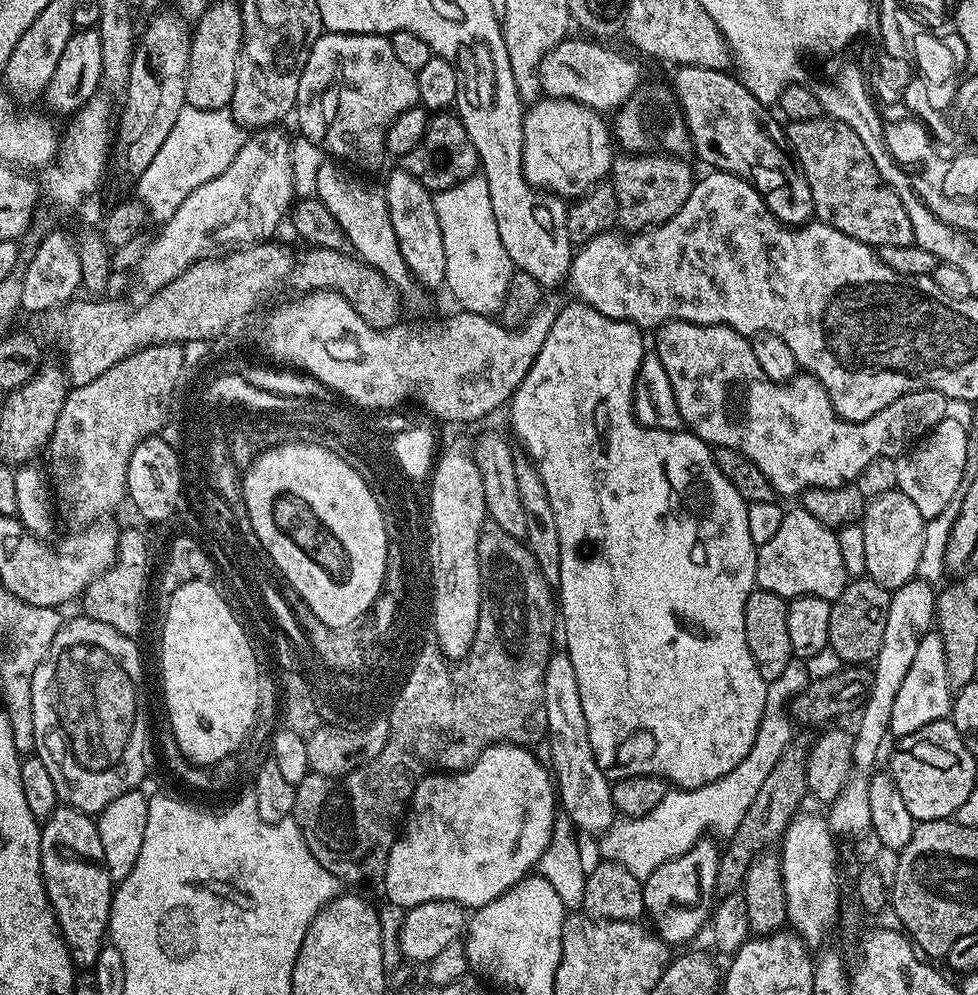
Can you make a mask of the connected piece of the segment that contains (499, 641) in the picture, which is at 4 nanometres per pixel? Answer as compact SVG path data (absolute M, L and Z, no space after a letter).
M485 519L480 531L480 541L478 542L478 558L480 559L480 578L483 580L482 602L480 603L480 613L478 614L478 630L474 634L474 642L468 655L462 660L449 662L439 647L427 646L423 648L417 656L415 663L410 668L398 692L390 705L388 737L386 746L382 746L382 754L374 758L369 764L363 764L360 768L348 772L345 776L323 776L317 772L309 771L306 778L296 785L296 797L294 798L294 810L291 819L302 830L302 838L306 846L310 846L310 854L330 870L330 874L340 881L341 885L348 884L376 884L379 885L386 874L388 865L388 855L392 849L398 835L398 829L402 824L402 817L405 815L408 802L412 799L412 792L418 786L418 782L424 776L433 774L447 774L458 772L468 768L486 749L492 748L495 744L519 744L521 746L536 746L540 739L548 736L548 719L546 718L546 708L544 702L544 675L546 674L546 662L554 651L552 645L552 631L558 628L558 600L554 595L553 585L546 582L534 554L528 549L524 540L514 538L502 526L498 526L492 519Z

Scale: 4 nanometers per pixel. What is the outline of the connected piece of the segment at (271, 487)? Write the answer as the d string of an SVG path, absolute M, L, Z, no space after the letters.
M295 442L278 444L273 448L266 448L255 457L249 465L247 472L243 475L243 495L246 510L248 511L250 522L253 524L253 532L261 539L264 546L276 555L278 566L284 568L284 573L292 576L293 583L297 584L301 591L308 595L308 604L316 608L320 616L324 616L327 623L345 623L351 616L356 616L359 608L364 608L367 600L374 603L374 594L382 588L384 571L387 568L387 532L386 525L383 524L383 514L378 502L374 498L370 484L356 473L336 453L321 444Z

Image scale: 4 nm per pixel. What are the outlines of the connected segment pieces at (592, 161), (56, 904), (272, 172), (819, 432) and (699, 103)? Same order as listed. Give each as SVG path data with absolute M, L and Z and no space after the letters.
M573 100L535 101L525 111L522 126L522 170L528 181L561 198L585 196L612 170L614 136L604 120L601 113Z
M57 806L40 829L40 873L50 906L68 947L73 965L90 970L106 946L114 882L102 854L96 821L87 812Z
M268 126L255 134L249 135L244 141L242 150L234 154L234 160L216 179L203 183L179 204L167 223L160 230L158 238L153 237L142 256L142 260L134 270L136 286L143 297L149 297L157 290L164 288L174 278L181 276L186 269L199 260L209 259L220 248L247 246L257 242L268 242L273 239L276 227L285 223L294 203L292 186L292 167L290 166L290 150L293 141L287 140L276 126Z
M669 320L660 325L655 336L656 357L670 377L670 386L674 386L674 396L678 398L678 408L682 410L685 425L705 445L733 448L746 454L746 458L750 458L750 462L754 462L754 466L766 474L770 486L774 486L780 498L799 497L807 488L833 488L855 482L858 474L862 474L862 470L866 470L874 458L899 457L917 440L927 436L950 412L947 396L933 388L923 388L890 402L890 406L878 410L878 414L862 422L850 422L837 414L826 390L815 376L797 374L783 384L774 383L762 366L758 366L749 337L724 324Z
M685 64L673 72L670 88L683 111L691 151L696 151L709 169L729 172L753 184L781 224L809 223L816 211L810 182L786 147L785 129L775 115L768 113L769 105L758 102L735 75L727 76L729 73L719 68Z

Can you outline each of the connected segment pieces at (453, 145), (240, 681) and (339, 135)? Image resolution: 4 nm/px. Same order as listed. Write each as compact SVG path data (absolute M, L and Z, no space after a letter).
M448 110L429 119L422 142L418 142L418 146L414 146L414 150L402 158L402 168L433 194L456 188L466 178L475 177L479 167L480 155L478 150L474 150L474 142L470 142L470 134L466 134L466 126L462 126L459 116Z
M204 580L186 582L172 592L168 597L168 609L164 616L168 621L164 624L164 629L160 632L160 680L164 683L164 694L162 694L163 711L166 713L167 720L173 728L174 738L177 739L178 750L186 757L190 764L211 766L220 759L239 753L240 743L248 736L248 731L252 728L252 723L256 720L256 711L260 708L260 664L256 661L258 652L252 648L246 633L243 632L239 624L238 616L228 616L232 609L231 603L220 593L221 589L215 584L207 584Z
M325 31L314 42L314 46L310 50L310 58L306 62L304 73L298 82L298 94L296 95L294 117L296 116L296 124L300 127L299 135L303 137L303 139L309 140L314 146L319 146L329 157L335 158L337 161L343 162L345 165L355 166L360 170L366 170L364 168L378 167L380 159L385 159L386 149L384 143L386 142L386 134L388 133L389 126L394 122L394 118L398 118L398 114L402 114L406 110L417 107L419 98L420 95L418 94L416 73L406 70L406 66L402 66L402 61L395 56L394 46L387 35L377 34L374 36L356 36L352 32Z

